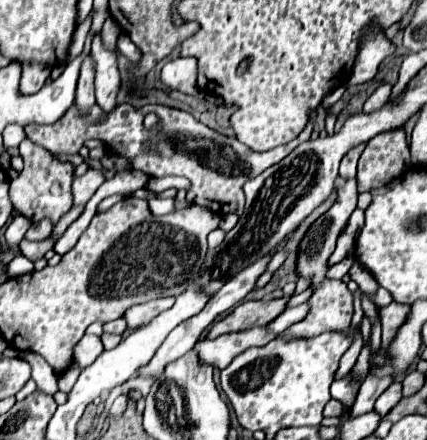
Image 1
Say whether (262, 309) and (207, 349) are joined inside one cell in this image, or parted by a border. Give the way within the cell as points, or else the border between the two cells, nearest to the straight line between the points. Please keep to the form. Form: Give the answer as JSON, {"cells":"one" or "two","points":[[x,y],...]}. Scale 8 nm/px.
{"cells":"two","points":[[207,337],[214,339],[218,338],[218,336],[221,335],[231,334],[234,332],[241,332],[242,330],[249,330],[250,328],[267,327]]}

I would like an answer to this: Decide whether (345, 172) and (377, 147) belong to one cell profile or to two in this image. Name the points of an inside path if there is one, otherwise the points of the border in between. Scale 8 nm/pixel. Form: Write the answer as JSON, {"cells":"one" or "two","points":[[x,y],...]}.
{"cells":"two","points":[[356,179],[358,162],[360,156],[362,155],[362,152],[364,152],[364,150],[366,149],[366,143]]}

